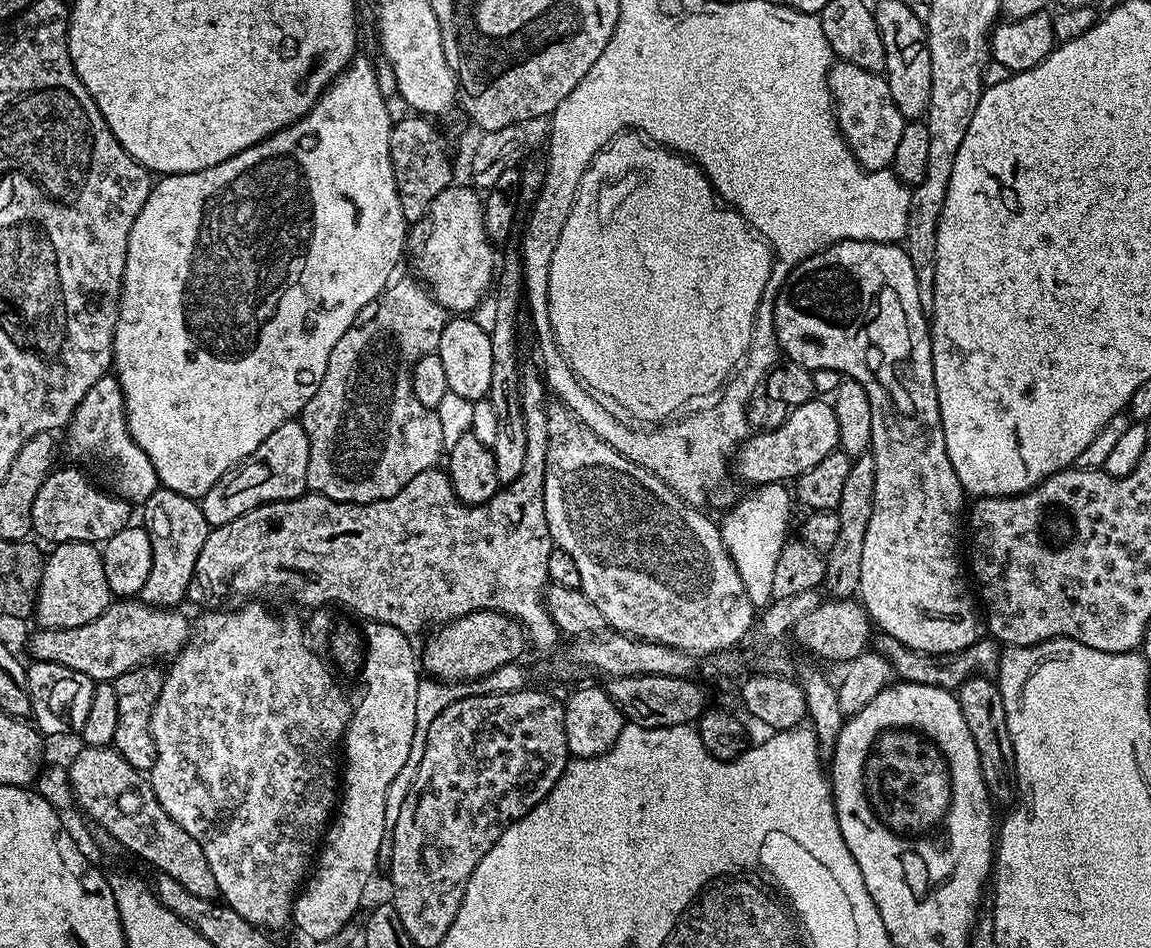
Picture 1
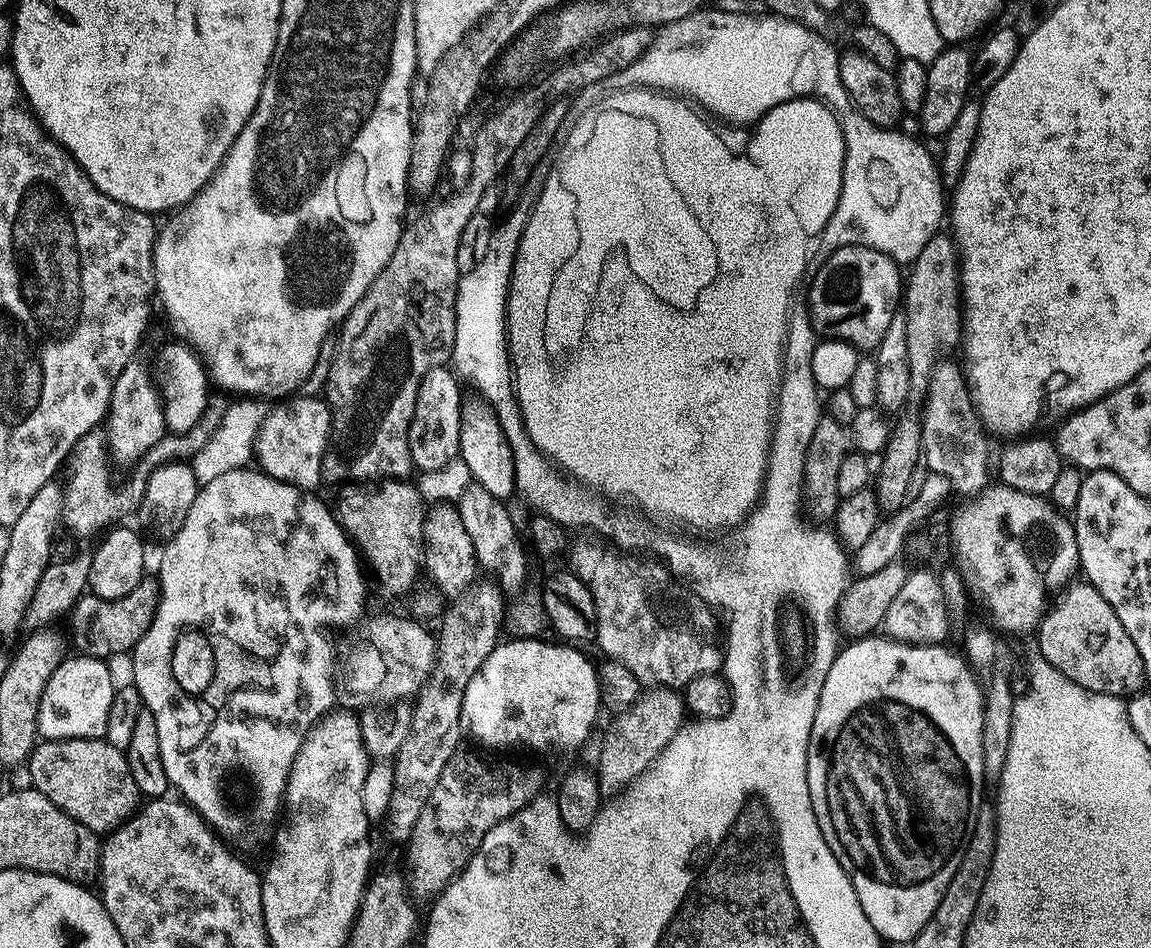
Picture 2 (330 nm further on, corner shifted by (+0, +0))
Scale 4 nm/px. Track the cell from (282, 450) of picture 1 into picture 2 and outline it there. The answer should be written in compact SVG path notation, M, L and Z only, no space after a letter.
M304 394L300 398L277 403L280 405L265 415L255 440L254 460L260 463L258 468L264 475L301 490L312 490L315 484L321 483L320 467L328 433L332 430L332 412L327 403L315 395Z

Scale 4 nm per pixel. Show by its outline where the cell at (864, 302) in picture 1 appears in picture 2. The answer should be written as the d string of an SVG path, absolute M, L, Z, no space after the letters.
M861 245L836 250L820 268L815 269L812 285L808 288L808 321L813 333L825 340L840 340L857 350L875 350L880 345L886 330L892 321L892 315L898 310L898 301L902 296L902 272L892 257L885 252Z

